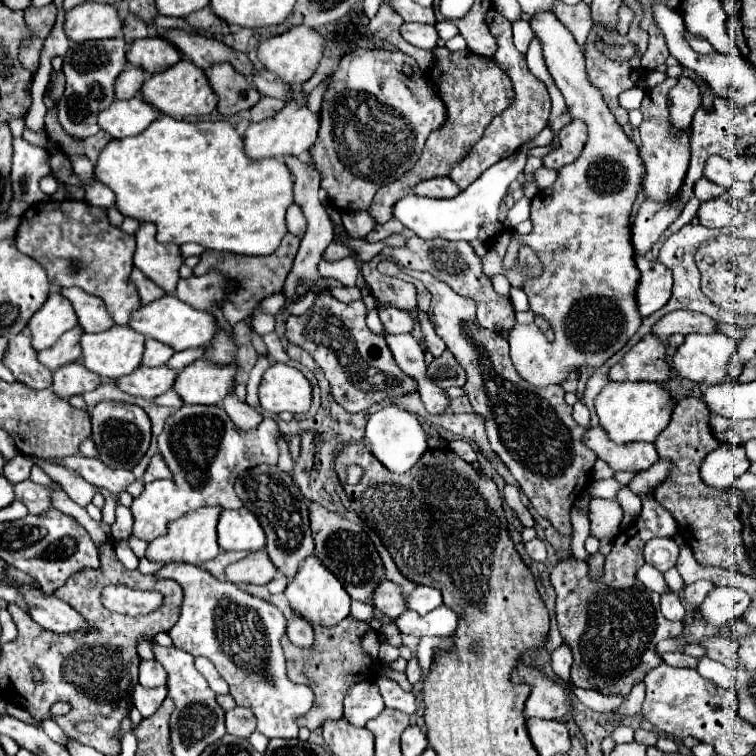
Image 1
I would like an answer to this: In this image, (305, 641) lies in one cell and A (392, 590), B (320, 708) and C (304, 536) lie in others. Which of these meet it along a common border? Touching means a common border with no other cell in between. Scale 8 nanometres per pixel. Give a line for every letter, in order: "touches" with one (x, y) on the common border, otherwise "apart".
A: apart
B: touches (300, 646)
C: apart

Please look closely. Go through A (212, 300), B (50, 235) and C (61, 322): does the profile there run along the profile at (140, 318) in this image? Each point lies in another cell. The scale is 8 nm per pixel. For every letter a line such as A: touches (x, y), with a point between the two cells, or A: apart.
A: touches (197, 307)
B: touches (132, 312)
C: apart

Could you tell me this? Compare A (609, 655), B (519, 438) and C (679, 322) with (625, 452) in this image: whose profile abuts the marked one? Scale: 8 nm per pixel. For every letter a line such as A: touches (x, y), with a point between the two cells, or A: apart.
A: touches (648, 467)
B: touches (588, 446)
C: apart

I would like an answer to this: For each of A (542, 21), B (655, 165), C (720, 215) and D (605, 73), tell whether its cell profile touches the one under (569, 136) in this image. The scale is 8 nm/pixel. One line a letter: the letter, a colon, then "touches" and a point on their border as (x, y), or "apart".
A: touches (584, 144)
B: apart
C: apart
D: apart

